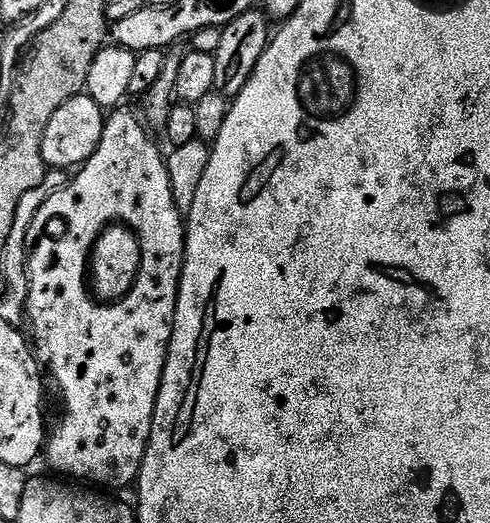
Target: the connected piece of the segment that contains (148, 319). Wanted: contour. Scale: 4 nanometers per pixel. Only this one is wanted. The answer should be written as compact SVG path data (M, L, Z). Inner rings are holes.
M114 109L105 116L102 125L100 145L92 153L92 157L81 167L73 172L72 178L65 187L52 193L40 209L36 209L36 217L32 217L32 225L26 234L26 276L28 277L28 301L26 302L26 323L32 336L32 347L37 358L44 364L45 370L50 370L58 391L62 394L62 420L51 426L48 438L45 441L44 461L54 471L62 475L71 475L74 479L87 479L90 483L99 483L102 487L126 487L137 480L142 462L148 449L148 441L152 433L152 421L156 401L162 384L164 365L168 357L168 349L174 332L174 318L178 304L178 290L182 280L182 266L186 260L186 225L183 212L179 211L176 201L172 197L172 181L168 177L166 168L166 155L158 148L156 140L150 136L151 128L144 122L143 116L134 111ZM111 225L129 227L138 236L138 244L142 250L142 264L134 282L134 288L127 295L117 301L99 301L92 297L91 288L88 286L88 264L92 254L92 245L102 234L103 230Z

